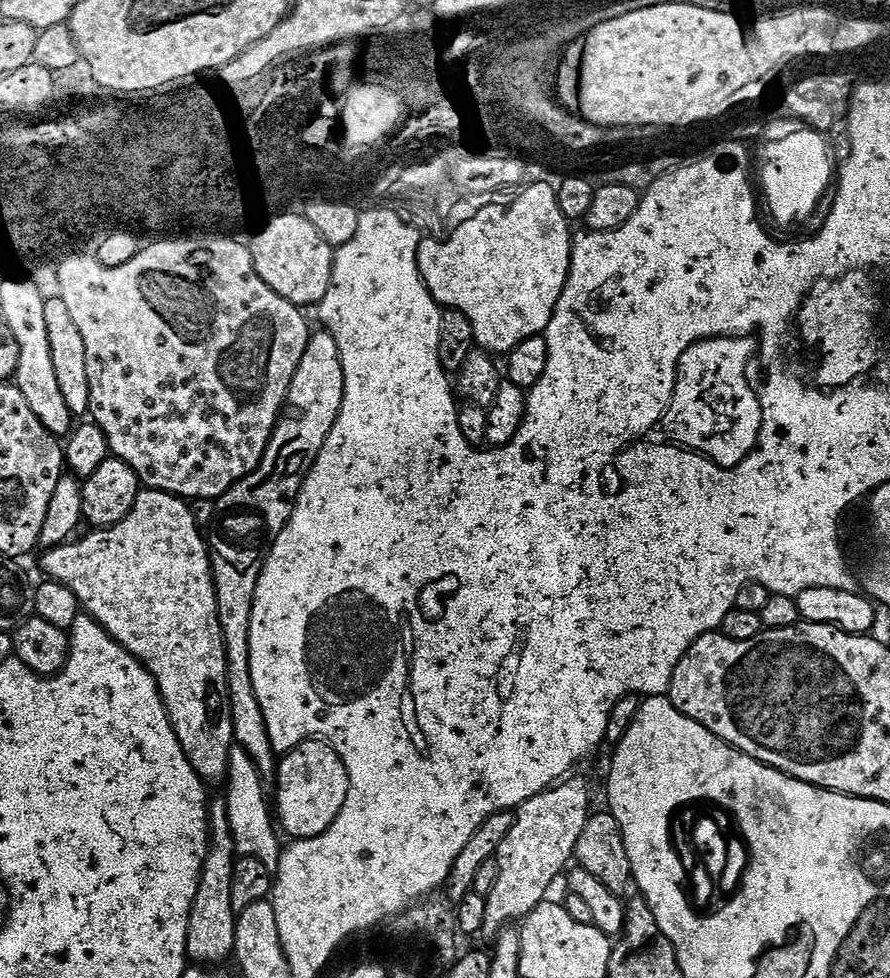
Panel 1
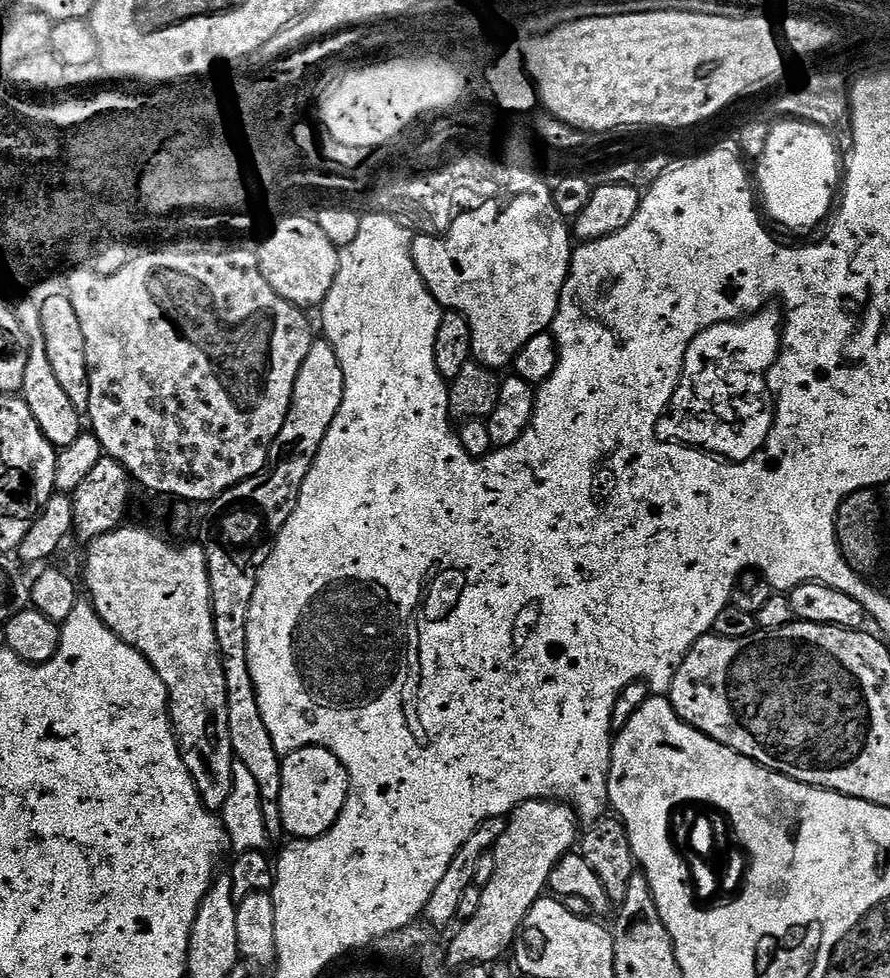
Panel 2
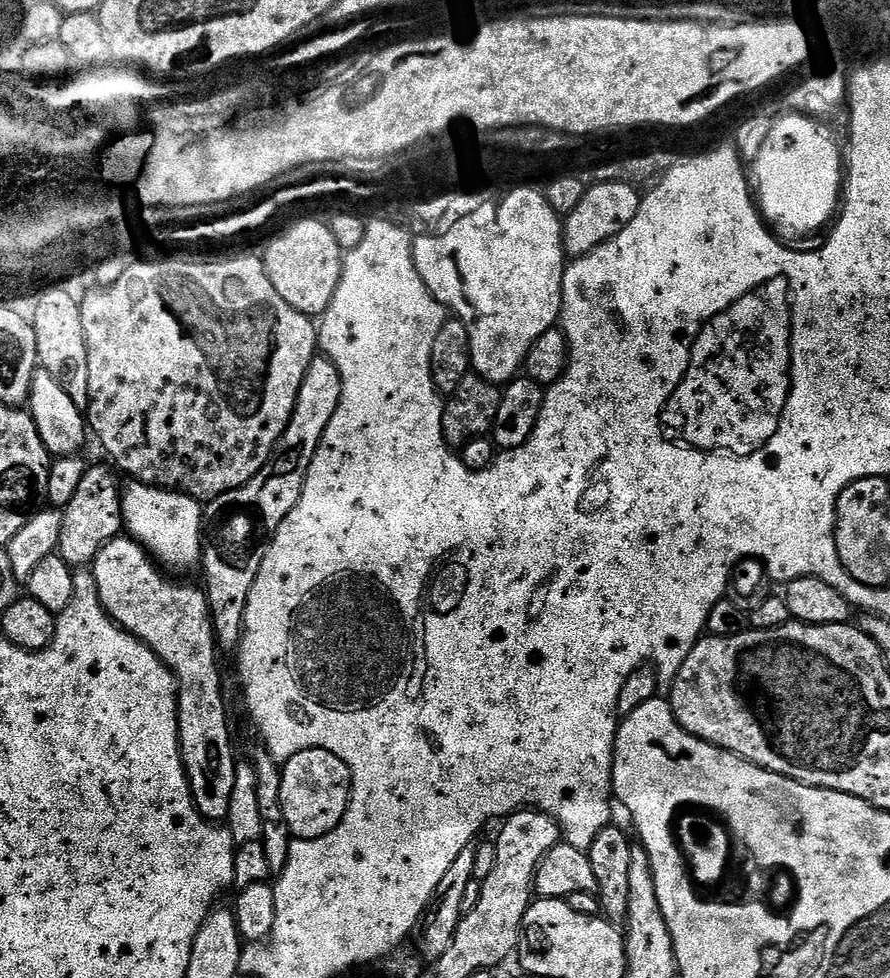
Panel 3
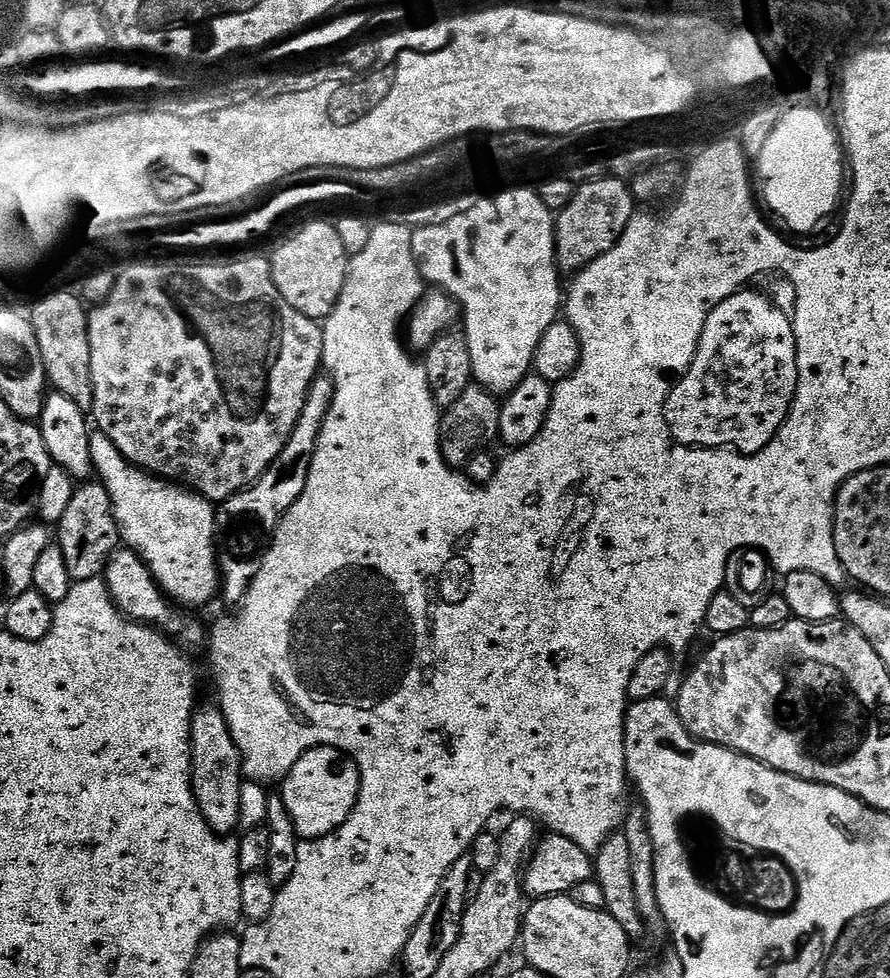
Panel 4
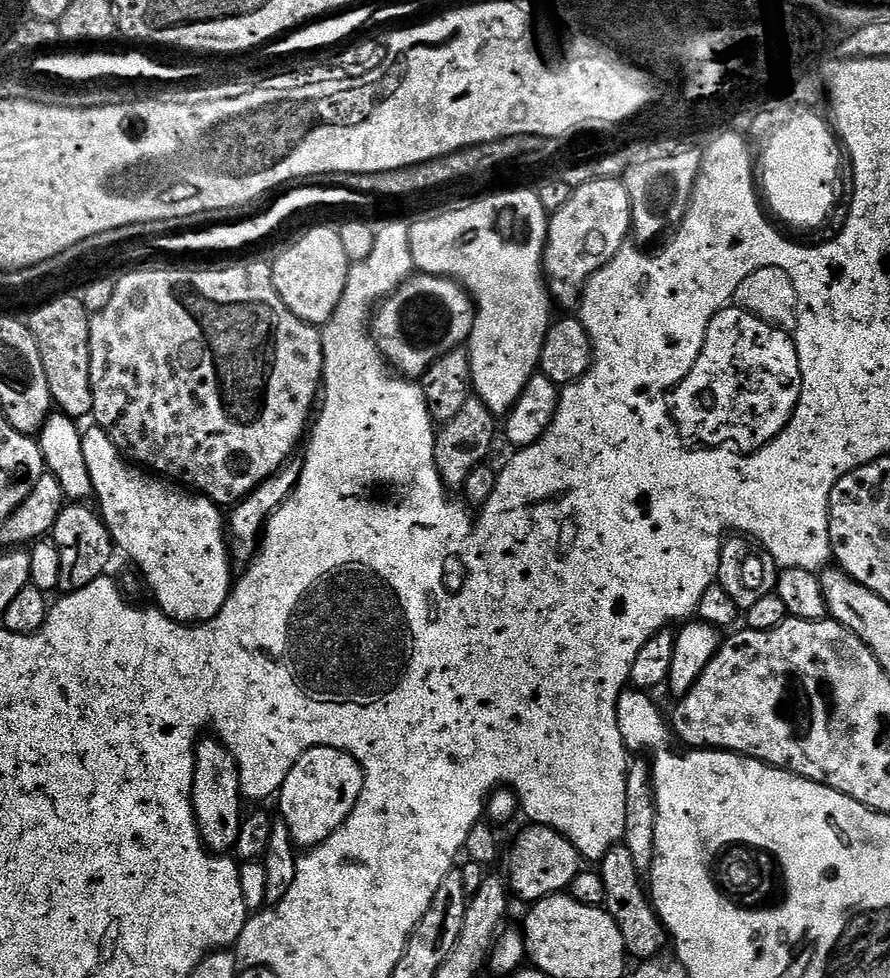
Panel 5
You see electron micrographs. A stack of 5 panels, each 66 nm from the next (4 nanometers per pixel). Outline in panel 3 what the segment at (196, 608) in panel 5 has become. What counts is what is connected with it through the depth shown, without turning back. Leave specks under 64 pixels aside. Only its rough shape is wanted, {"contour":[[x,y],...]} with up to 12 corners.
{"contour":[[123,485],[127,535],[173,573],[201,567],[201,501]]}

